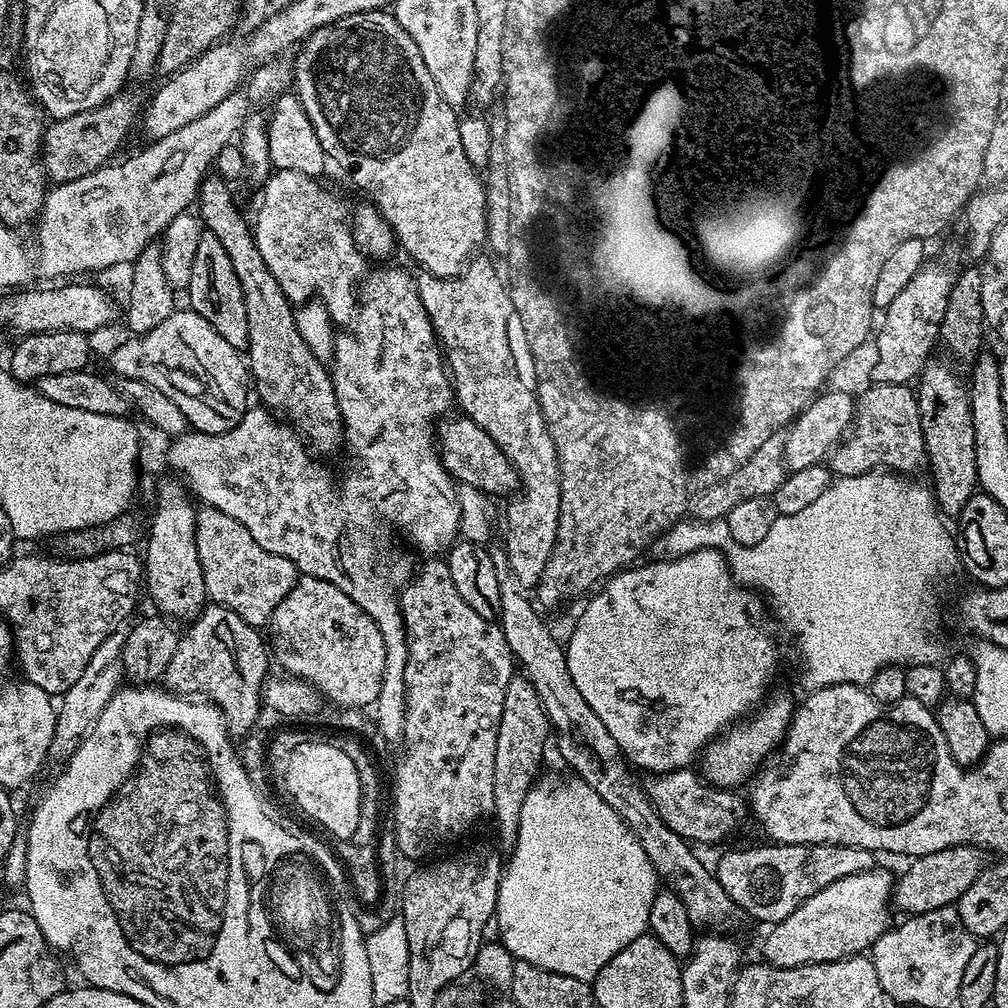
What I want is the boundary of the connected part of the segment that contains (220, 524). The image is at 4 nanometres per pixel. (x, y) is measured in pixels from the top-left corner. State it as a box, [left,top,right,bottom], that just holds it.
[196,506,298,629]

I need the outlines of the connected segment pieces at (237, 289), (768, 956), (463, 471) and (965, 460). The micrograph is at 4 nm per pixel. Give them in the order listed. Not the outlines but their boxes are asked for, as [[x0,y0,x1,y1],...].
[[186,230,247,350],[763,866,894,968],[438,414,521,498],[916,361,978,518]]

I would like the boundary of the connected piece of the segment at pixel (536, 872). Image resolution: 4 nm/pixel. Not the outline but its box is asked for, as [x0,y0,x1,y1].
[494,774,658,982]

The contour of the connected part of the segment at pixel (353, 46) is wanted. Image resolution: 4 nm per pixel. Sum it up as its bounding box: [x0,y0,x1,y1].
[294,11,489,277]

